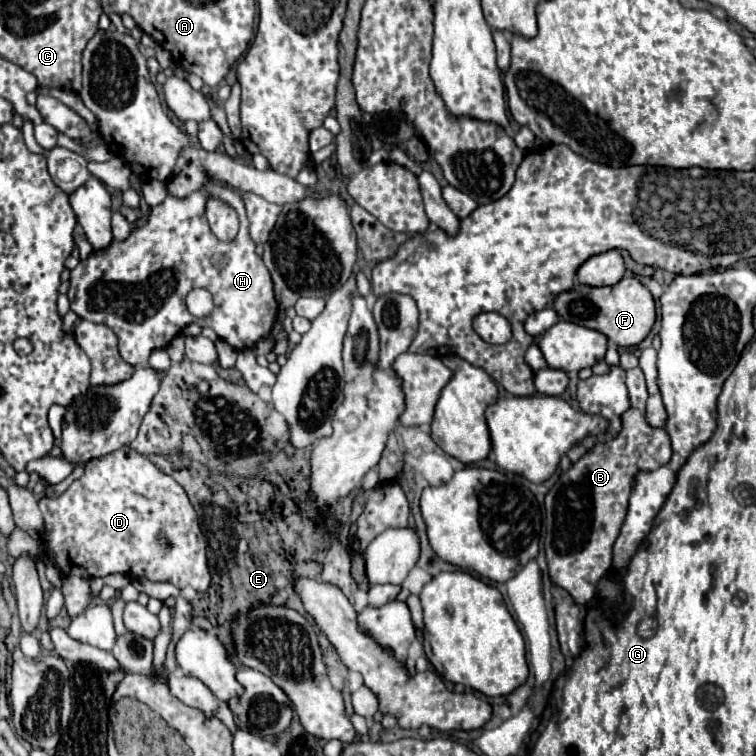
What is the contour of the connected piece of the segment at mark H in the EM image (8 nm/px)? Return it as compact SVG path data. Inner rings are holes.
M211 178L203 184L203 188L191 192L185 198L175 198L173 194L167 194L167 198L151 210L145 226L135 228L129 234L129 238L121 242L113 240L107 248L93 250L85 262L79 262L77 268L71 270L69 282L71 286L69 286L67 296L71 302L71 310L81 320L109 326L117 336L121 358L131 366L145 366L149 360L149 354L155 348L165 348L191 322L213 328L217 336L225 340L227 344L231 344L235 350L253 348L261 338L269 336L277 320L277 312L279 312L275 296L273 296L271 274L265 268L261 256L255 250L255 242L251 242L251 236L249 236L249 220L245 214L241 194L235 188L223 182L211 180ZM207 194L219 196L221 200L229 202L235 210L239 210L241 228L235 240L221 242L211 232L207 218L205 218L205 196ZM193 288L205 288L213 296L215 308L205 318L195 318L185 306L185 296Z

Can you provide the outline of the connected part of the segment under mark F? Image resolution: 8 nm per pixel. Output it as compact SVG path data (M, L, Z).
M621 278L613 286L585 286L575 284L571 290L565 290L555 296L553 310L559 320L575 322L585 328L593 328L605 334L617 346L635 346L639 344L655 324L655 302L651 292L635 278Z

